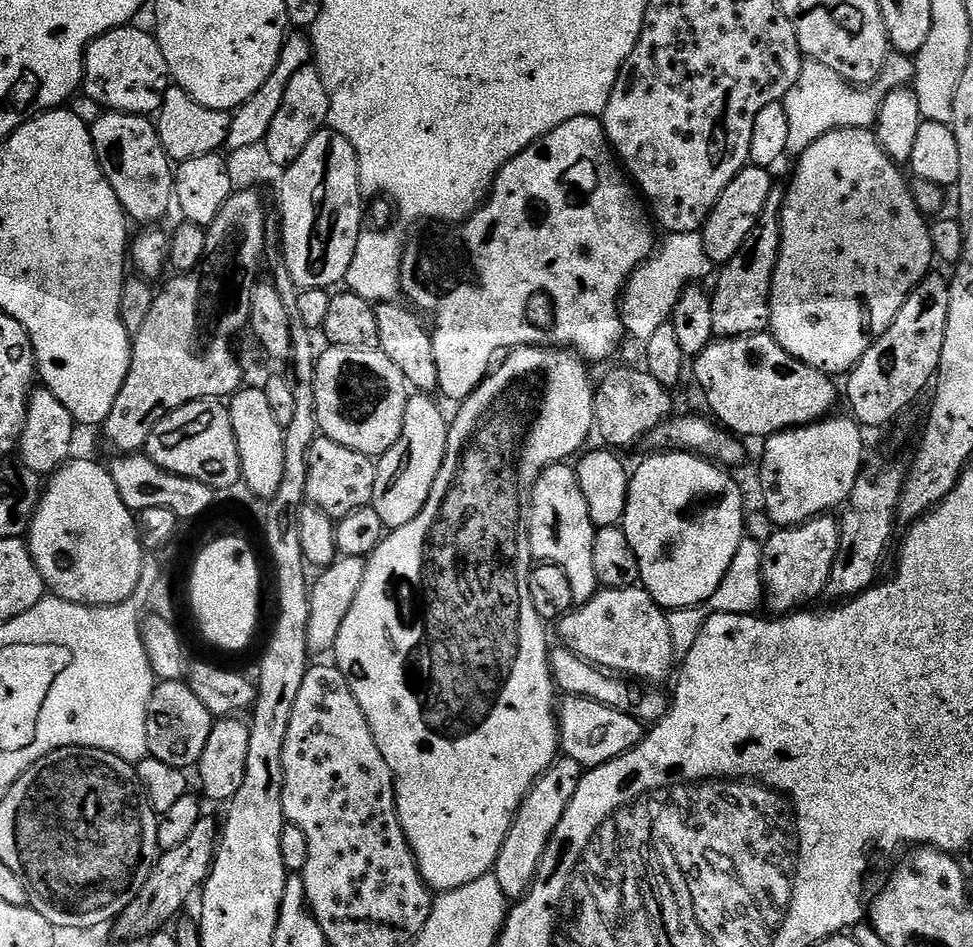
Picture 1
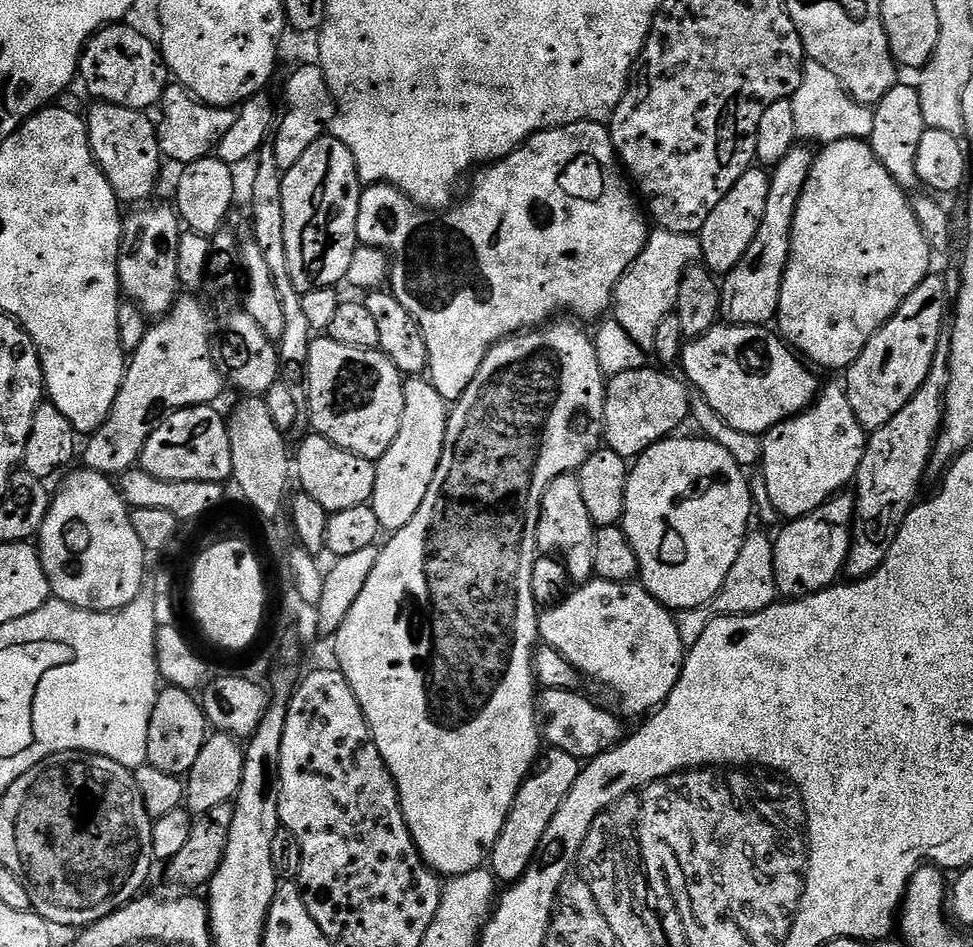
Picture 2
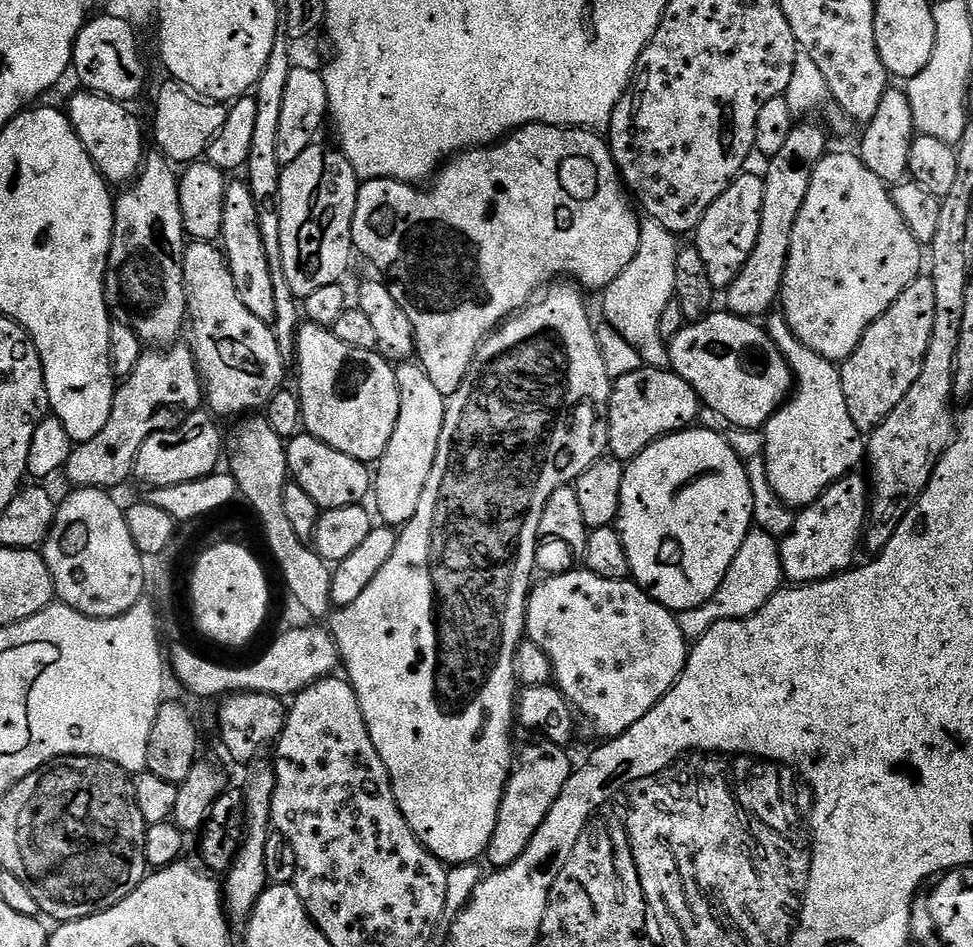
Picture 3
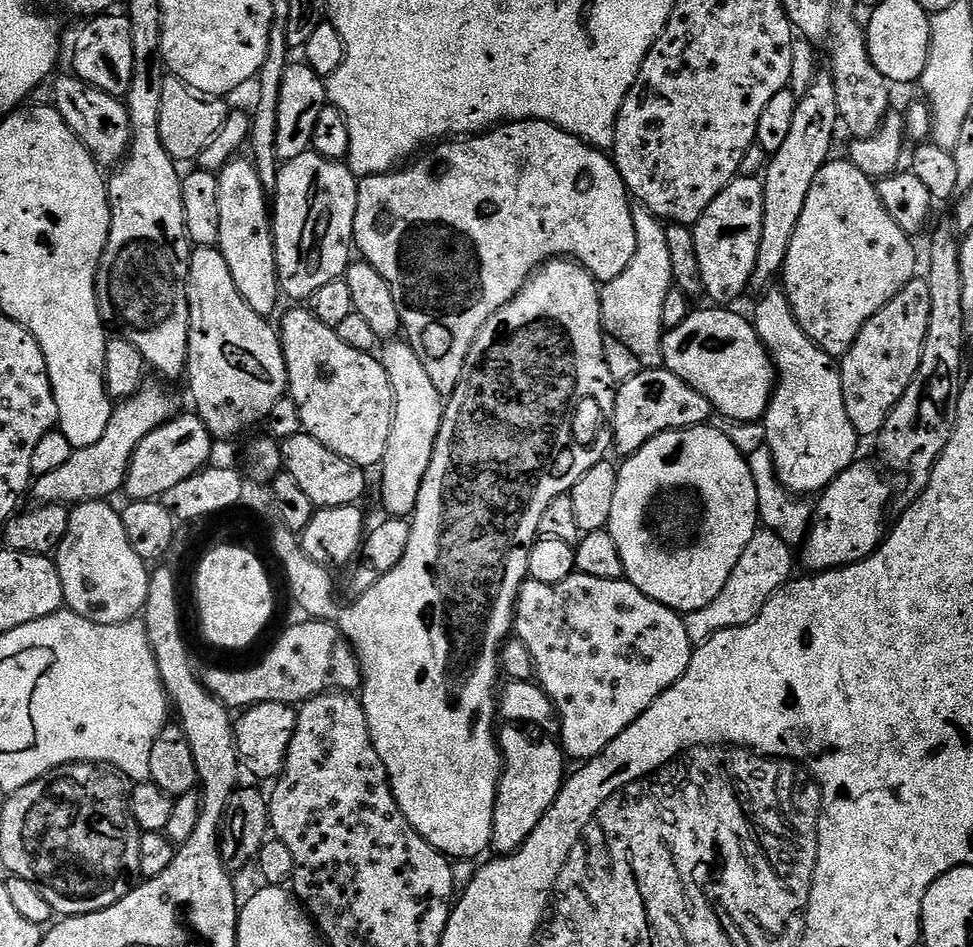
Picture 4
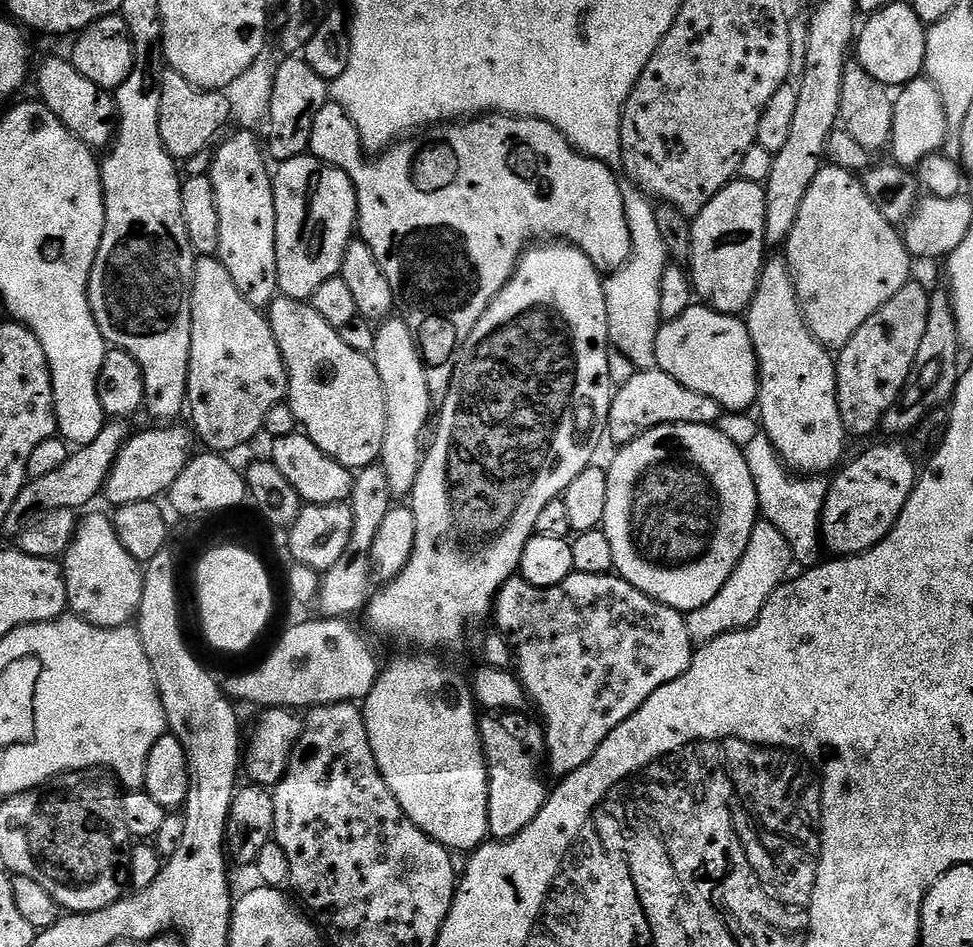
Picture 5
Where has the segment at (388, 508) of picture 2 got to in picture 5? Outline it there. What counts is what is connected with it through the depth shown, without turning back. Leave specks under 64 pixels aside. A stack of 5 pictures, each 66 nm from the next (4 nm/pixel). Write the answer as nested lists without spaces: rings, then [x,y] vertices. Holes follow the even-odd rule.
[[[389,318],[376,328],[376,341],[371,358],[376,363],[378,376],[382,378],[382,386],[388,395],[386,438],[379,463],[384,469],[387,481],[390,482],[393,497],[408,498],[411,497],[414,482],[418,478],[418,470],[424,461],[426,451],[424,430],[427,426],[429,429],[428,418],[434,414],[430,386],[426,382],[426,365],[420,356],[416,339],[402,318]]]

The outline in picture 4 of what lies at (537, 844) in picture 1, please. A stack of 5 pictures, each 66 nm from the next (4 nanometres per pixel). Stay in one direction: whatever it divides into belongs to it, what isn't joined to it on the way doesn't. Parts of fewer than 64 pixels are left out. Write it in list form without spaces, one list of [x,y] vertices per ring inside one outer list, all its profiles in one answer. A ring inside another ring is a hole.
[[[505,723],[503,727],[498,732],[502,771],[494,802],[490,848],[500,856],[510,856],[522,847],[530,834],[534,834],[534,829],[538,822],[542,822],[546,810],[554,806],[566,779],[566,753],[551,731],[510,723]]]

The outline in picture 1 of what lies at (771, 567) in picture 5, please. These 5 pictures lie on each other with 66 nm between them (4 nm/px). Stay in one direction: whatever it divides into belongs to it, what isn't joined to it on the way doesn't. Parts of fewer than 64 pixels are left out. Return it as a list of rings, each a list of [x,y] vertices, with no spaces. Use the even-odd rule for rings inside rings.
[[[744,539],[738,546],[738,554],[734,554],[734,562],[730,570],[726,570],[726,578],[714,590],[714,594],[708,599],[707,604],[700,604],[696,608],[678,608],[667,613],[670,638],[676,651],[677,657],[684,657],[698,642],[698,634],[708,617],[714,612],[725,612],[726,614],[738,614],[747,616],[757,611],[756,607],[764,604],[764,579],[762,578],[762,554],[763,544],[756,540]]]

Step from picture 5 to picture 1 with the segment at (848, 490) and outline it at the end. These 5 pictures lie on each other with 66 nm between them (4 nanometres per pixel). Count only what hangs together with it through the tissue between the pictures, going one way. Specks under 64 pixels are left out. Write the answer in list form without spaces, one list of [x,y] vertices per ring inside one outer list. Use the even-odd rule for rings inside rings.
[[[832,514],[815,516],[805,524],[797,524],[795,528],[780,528],[773,531],[772,536],[764,543],[762,554],[762,578],[764,579],[764,604],[772,614],[791,614],[803,609],[815,596],[824,596],[828,587],[830,570],[834,566],[836,551],[840,545],[840,526],[837,517]]]

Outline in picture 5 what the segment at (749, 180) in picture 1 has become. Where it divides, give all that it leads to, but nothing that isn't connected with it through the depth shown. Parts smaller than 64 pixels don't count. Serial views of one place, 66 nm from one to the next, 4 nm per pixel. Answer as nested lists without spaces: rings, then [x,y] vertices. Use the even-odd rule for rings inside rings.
[[[731,180],[692,220],[690,275],[697,297],[727,316],[747,313],[766,263],[764,185]]]

